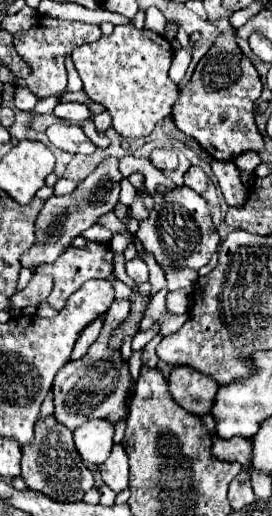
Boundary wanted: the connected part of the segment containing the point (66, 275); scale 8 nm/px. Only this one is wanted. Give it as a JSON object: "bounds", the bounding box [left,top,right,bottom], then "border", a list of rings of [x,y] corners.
{"bounds":[35,242,111,310],"border":[[[87,242],[87,246],[83,246],[83,248],[75,248],[75,246],[71,246],[71,248],[67,248],[53,264],[41,264],[39,268],[35,268],[35,274],[47,274],[47,276],[51,276],[53,278],[53,292],[47,296],[47,300],[43,300],[43,304],[39,304],[37,308],[41,308],[41,306],[51,306],[51,308],[55,308],[55,310],[61,310],[63,306],[65,306],[65,302],[67,302],[67,298],[73,294],[73,292],[77,292],[87,280],[91,280],[91,278],[107,278],[109,274],[111,274],[111,264],[105,260],[105,254],[109,252],[109,246],[107,244],[103,244],[103,242]]]}

